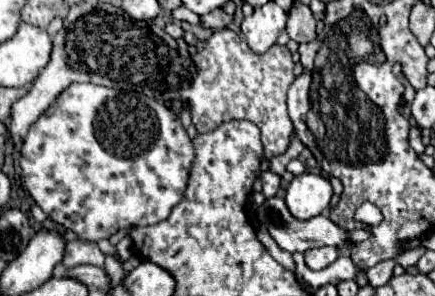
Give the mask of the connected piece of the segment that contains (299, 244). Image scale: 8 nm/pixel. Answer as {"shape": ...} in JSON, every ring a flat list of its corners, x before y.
{"shape":[[271,197,267,199,259,209,257,209,257,217,261,221,261,225,267,227,267,231,271,233,271,237,279,243,281,249,289,251,289,253,295,253,295,251,301,251,305,253,307,249,315,249,315,247,335,247,335,249,345,249,349,247,349,231,343,229,341,225,333,223,327,215,317,215,317,217,311,217,307,221,301,221,297,217,291,215,291,211,287,209,285,201,279,199,279,197]]}

